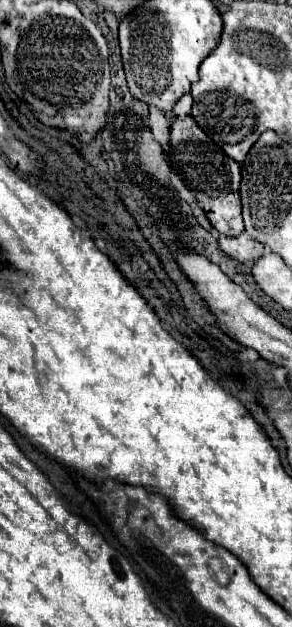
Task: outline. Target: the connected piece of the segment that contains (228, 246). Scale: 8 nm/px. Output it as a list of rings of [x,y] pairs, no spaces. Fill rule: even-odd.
[[[241,232],[241,234],[235,236],[235,238],[221,236],[221,238],[219,238],[219,248],[221,248],[227,256],[231,256],[231,258],[235,258],[235,260],[239,260],[239,262],[257,260],[257,258],[265,252],[265,246],[259,244],[259,242],[255,242],[247,232]]]

